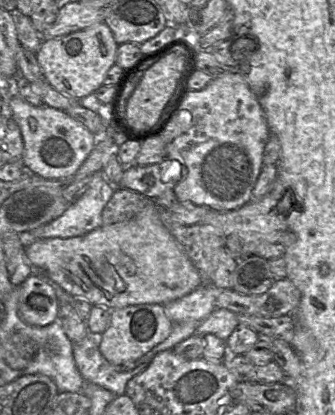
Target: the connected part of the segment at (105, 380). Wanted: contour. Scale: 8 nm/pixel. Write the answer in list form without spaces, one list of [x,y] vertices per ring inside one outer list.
[[[89,334],[79,342],[73,343],[76,367],[83,379],[103,387],[117,396],[125,395],[129,380],[143,373],[151,362],[126,371],[122,365],[109,363],[101,354],[99,346],[102,335]]]

